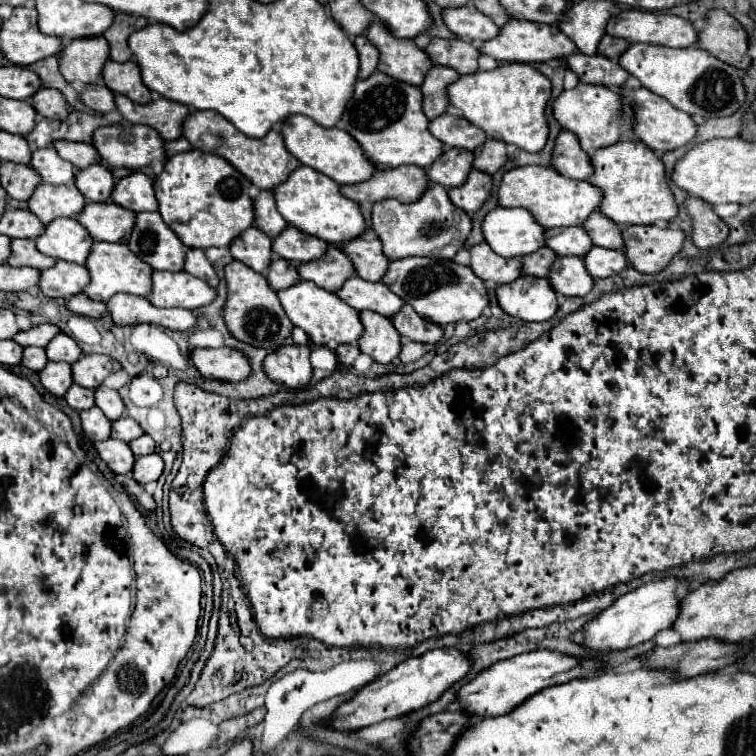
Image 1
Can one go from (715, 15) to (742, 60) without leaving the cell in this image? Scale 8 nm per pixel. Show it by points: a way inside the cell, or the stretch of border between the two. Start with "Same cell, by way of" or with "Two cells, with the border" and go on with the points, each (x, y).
Same cell, by way of (729, 49)

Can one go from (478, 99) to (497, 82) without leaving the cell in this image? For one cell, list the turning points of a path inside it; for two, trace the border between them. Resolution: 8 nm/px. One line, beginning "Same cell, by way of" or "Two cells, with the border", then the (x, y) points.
Same cell, by way of (489, 91)

